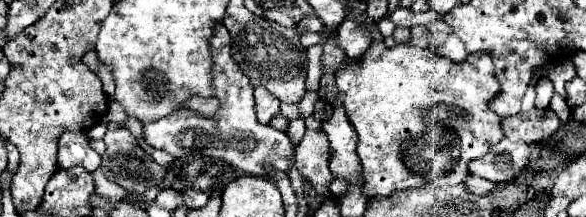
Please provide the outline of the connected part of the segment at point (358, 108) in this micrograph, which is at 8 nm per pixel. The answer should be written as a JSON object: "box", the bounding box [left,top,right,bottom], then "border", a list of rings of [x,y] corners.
{"box":[335,25,503,197],"border":[[[373,25],[373,45],[371,49],[367,49],[367,53],[363,57],[359,57],[359,61],[349,61],[347,67],[343,67],[341,71],[335,73],[335,85],[337,85],[337,105],[343,107],[349,123],[355,127],[357,135],[359,135],[359,143],[357,143],[357,155],[361,159],[361,189],[365,197],[389,197],[395,191],[403,191],[403,189],[415,189],[427,183],[437,183],[437,185],[459,185],[465,181],[465,177],[469,175],[469,163],[473,159],[485,157],[489,153],[489,149],[499,143],[503,139],[501,133],[501,125],[499,125],[499,115],[495,115],[487,101],[499,91],[499,83],[495,79],[493,73],[493,61],[489,55],[469,55],[465,63],[455,65],[453,61],[449,61],[447,57],[441,57],[429,49],[421,49],[411,45],[411,43],[399,43],[393,49],[387,49],[383,45],[383,37],[377,31],[377,27]]]}

